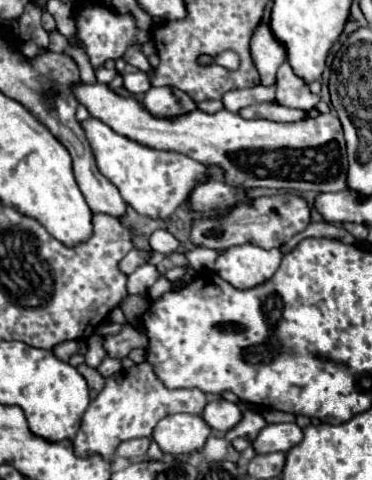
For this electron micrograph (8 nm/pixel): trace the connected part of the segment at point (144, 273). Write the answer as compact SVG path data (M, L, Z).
M141 265L137 267L129 277L127 277L127 291L129 295L143 295L149 291L149 287L159 279L161 275L157 273L155 265Z

